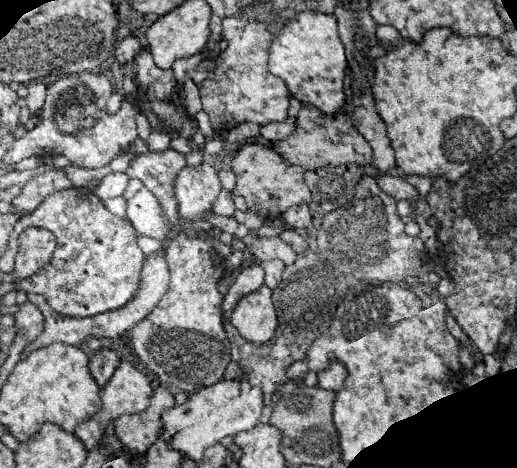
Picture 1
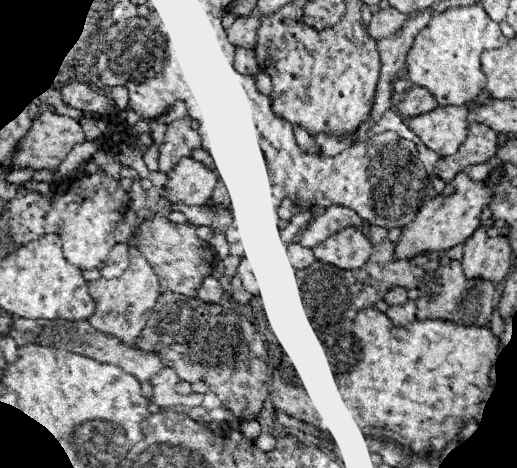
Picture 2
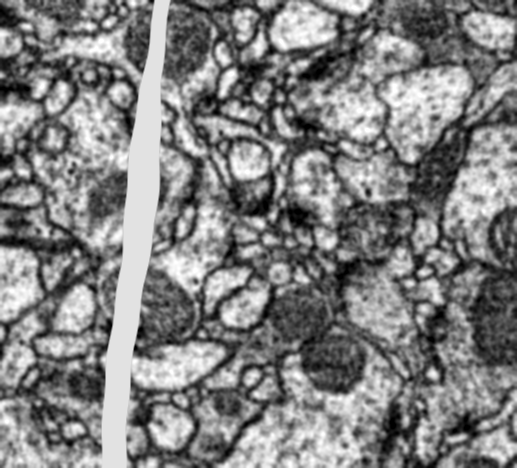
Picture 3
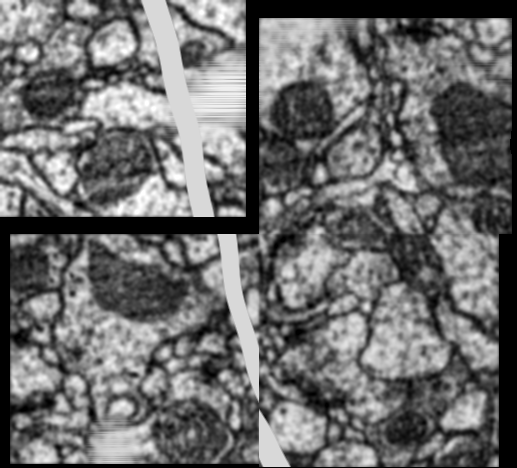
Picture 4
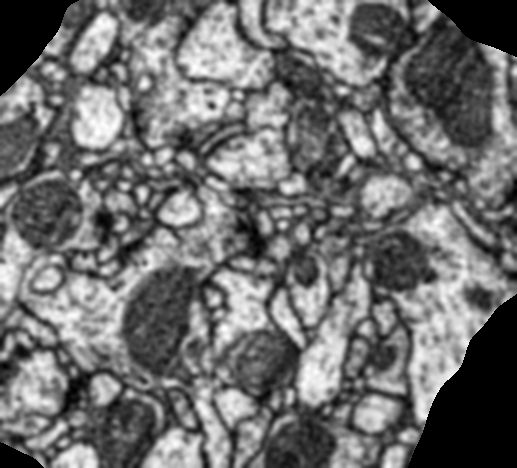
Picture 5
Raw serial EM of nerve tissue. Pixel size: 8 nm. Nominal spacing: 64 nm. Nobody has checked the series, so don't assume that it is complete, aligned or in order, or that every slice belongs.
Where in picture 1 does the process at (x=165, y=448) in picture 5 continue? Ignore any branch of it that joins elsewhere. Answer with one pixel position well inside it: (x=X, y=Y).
(x=55, y=383)

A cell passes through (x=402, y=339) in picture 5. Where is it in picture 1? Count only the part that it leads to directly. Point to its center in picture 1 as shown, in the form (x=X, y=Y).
(x=304, y=417)

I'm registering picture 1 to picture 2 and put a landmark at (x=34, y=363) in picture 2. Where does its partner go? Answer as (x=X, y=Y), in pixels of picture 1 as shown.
(x=391, y=67)

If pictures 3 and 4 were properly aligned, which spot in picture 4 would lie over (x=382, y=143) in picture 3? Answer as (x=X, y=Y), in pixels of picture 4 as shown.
(x=368, y=307)

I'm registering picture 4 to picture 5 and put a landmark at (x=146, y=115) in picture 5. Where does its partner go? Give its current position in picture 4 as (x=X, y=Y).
(x=309, y=382)

